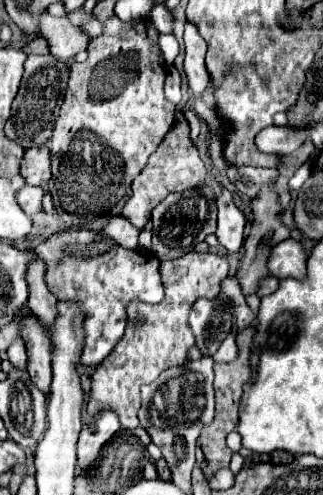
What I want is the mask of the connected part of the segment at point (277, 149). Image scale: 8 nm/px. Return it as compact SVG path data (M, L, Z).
M270 125L256 135L254 143L256 143L256 149L262 153L290 155L304 143L304 139L306 139L306 135L288 135L288 131L284 131L284 127Z

